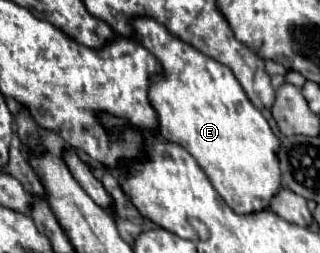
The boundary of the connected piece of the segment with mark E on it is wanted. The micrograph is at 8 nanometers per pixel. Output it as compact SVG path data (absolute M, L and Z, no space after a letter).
M136 17L132 21L136 31L136 41L146 47L164 67L164 75L156 75L150 85L150 103L158 113L158 133L170 141L182 145L208 175L220 197L238 215L252 215L252 211L270 209L270 201L282 189L282 175L276 151L280 149L280 139L264 119L264 115L252 105L240 81L234 77L230 67L224 67L216 59L200 53L192 45L170 35L164 25L148 17Z

